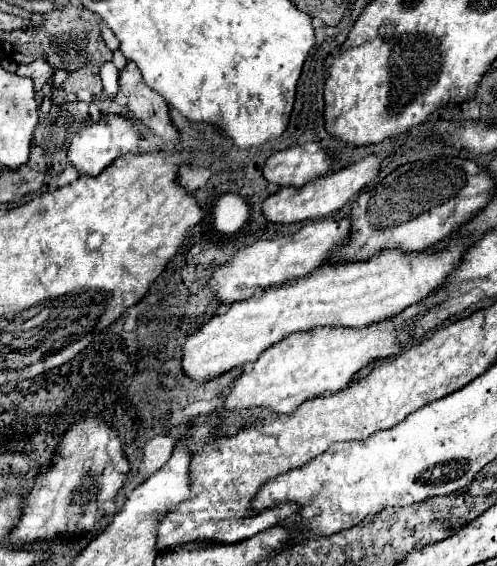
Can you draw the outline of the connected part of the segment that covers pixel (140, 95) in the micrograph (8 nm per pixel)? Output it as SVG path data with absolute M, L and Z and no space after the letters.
M128 61L120 71L120 91L128 97L128 111L140 119L146 127L150 127L164 141L178 139L178 131L170 121L168 105L150 87L146 87L136 63Z

